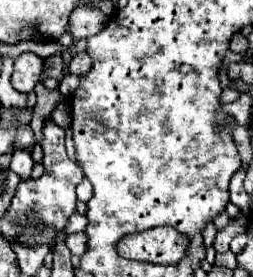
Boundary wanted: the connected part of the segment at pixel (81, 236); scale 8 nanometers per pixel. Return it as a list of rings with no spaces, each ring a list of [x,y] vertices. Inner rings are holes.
[[[85,232],[67,234],[65,244],[67,244],[67,248],[71,250],[71,254],[75,254],[75,256],[83,256],[85,250],[87,250],[87,236],[85,236]]]

